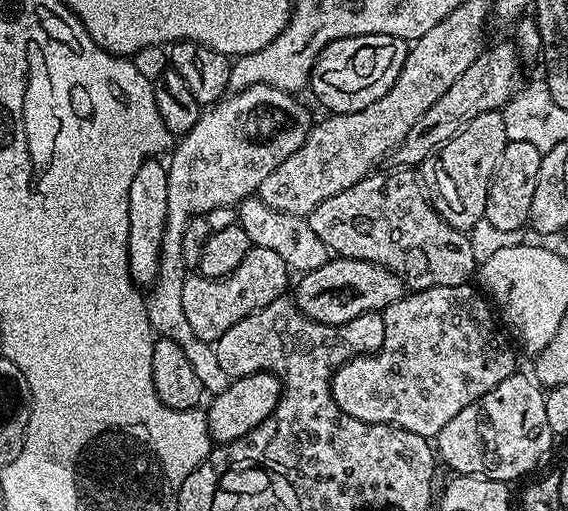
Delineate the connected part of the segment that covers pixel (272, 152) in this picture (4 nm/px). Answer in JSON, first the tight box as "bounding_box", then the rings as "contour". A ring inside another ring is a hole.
{"bounding_box":[144,84,308,396],"contour":[[[258,84],[239,90],[230,97],[209,107],[202,119],[188,133],[181,135],[180,141],[169,155],[171,158],[166,171],[166,227],[160,243],[158,274],[149,287],[150,294],[148,290],[144,298],[151,330],[155,335],[171,338],[173,342],[180,344],[180,348],[184,348],[184,356],[192,360],[192,368],[195,369],[196,376],[200,376],[202,389],[210,396],[224,392],[224,388],[231,384],[232,374],[230,370],[220,368],[220,360],[216,360],[213,345],[200,340],[184,317],[184,303],[180,301],[180,292],[188,276],[181,254],[185,229],[194,218],[210,216],[213,210],[218,210],[221,206],[237,207],[247,198],[257,195],[263,180],[272,176],[272,172],[276,172],[276,168],[280,168],[280,164],[284,164],[288,156],[302,149],[308,133],[306,114],[294,103],[295,95],[266,84]],[[261,106],[266,110],[275,110],[278,114],[287,114],[294,118],[294,122],[288,123],[283,130],[276,131],[263,142],[253,142],[246,135],[246,125],[254,110]]]}

